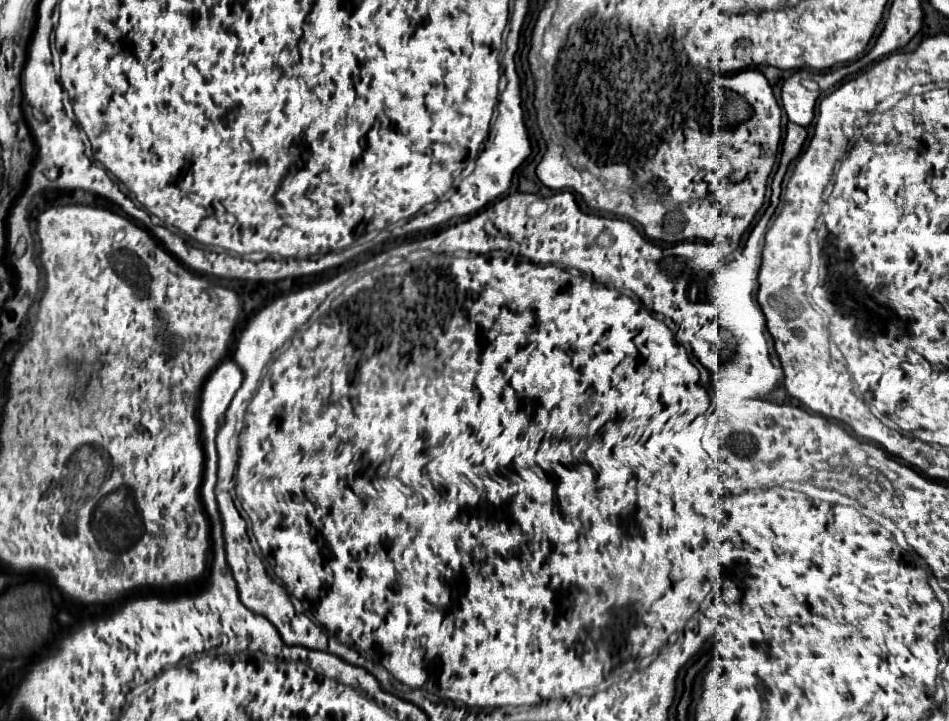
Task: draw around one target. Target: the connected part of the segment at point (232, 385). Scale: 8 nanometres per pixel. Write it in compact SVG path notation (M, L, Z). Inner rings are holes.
M226 359L222 361L214 373L208 377L208 381L204 383L202 387L202 399L200 399L200 423L202 423L202 441L204 441L204 455L206 455L206 465L204 465L204 483L202 483L202 501L204 501L204 509L210 517L212 523L220 523L220 515L212 515L212 511L216 511L216 501L214 501L214 493L212 493L212 487L214 487L214 481L212 481L212 475L216 475L216 445L214 445L214 439L216 439L216 433L218 429L222 427L224 423L224 413L234 397L234 393L240 389L240 383L242 383L242 371L240 367L236 367L236 363L232 359Z

